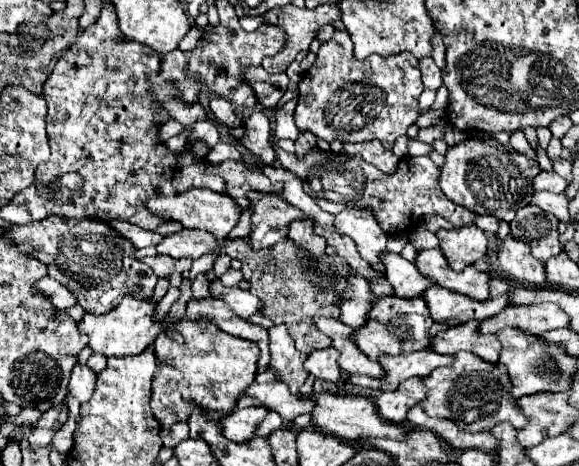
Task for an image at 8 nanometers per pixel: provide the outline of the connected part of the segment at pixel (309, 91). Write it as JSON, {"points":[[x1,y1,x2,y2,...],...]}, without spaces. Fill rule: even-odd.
{"points":[[335,30,327,42,321,42,315,64,299,82,295,124,301,132,309,130,327,142,379,140,391,150,395,140,415,124,421,92,423,82,413,54,395,54,391,58,371,54,359,62,353,56,349,34,345,30]]}

